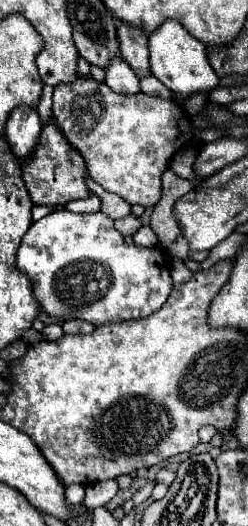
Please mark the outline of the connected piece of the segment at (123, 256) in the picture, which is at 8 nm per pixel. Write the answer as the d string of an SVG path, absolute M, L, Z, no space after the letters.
M55 209L47 217L31 223L29 231L21 239L17 265L33 281L35 297L45 313L57 321L83 319L95 327L103 323L121 323L127 319L147 317L163 307L173 289L169 251L161 251L157 247L139 247L135 243L127 245L121 233L115 229L113 219L103 211L71 213L67 209Z

